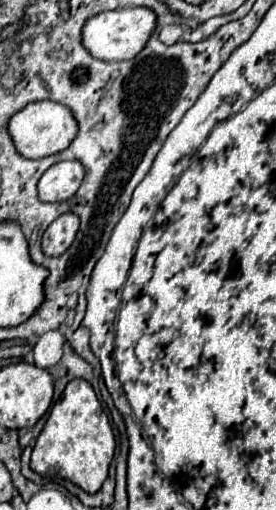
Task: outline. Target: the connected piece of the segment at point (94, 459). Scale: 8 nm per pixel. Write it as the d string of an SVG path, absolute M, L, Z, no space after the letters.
M81 378L71 380L63 392L63 398L55 402L55 406L51 408L45 428L37 436L31 454L31 470L45 478L71 480L87 494L95 494L107 478L113 454L115 436L109 418L95 396L95 390L91 388L89 382Z

